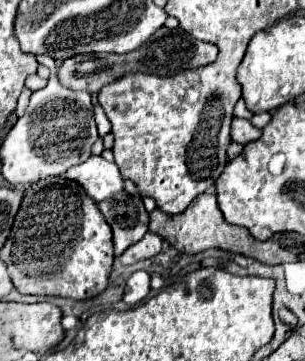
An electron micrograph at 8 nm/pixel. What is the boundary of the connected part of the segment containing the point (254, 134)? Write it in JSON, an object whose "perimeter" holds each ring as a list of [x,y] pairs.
{"perimeter":[[[235,118],[233,124],[231,124],[231,138],[233,142],[237,144],[249,144],[249,142],[255,142],[261,138],[261,130],[255,128],[249,120],[243,120],[243,118]]]}

